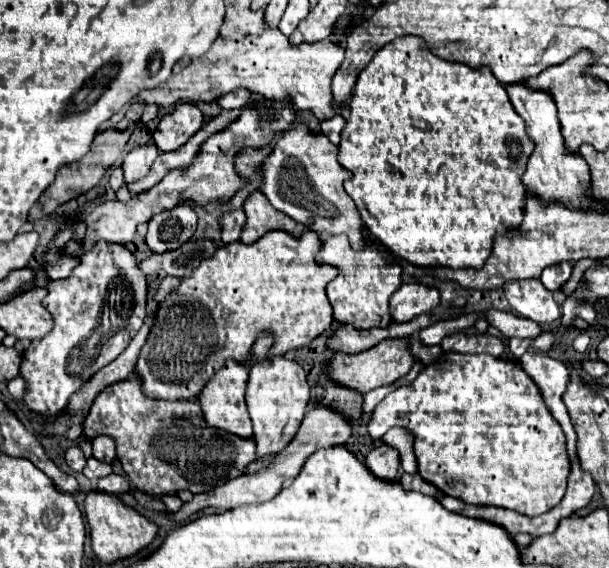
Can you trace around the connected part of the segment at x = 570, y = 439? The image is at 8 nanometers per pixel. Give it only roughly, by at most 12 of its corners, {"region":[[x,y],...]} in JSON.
{"region":[[525,352],[521,368],[541,388],[551,414],[577,456],[577,434],[561,400],[569,370],[545,352]]}

